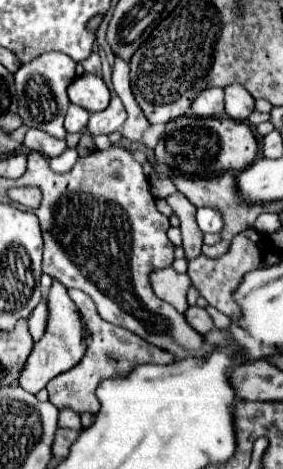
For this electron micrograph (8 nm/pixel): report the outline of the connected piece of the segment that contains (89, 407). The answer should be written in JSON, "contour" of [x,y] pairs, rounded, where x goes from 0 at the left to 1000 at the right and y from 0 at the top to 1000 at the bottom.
{"contour":[[[244,616],[251,638],[265,642],[272,659],[300,691],[300,729],[307,736],[300,761],[279,778],[265,778],[251,791],[201,800],[194,808],[180,808],[166,817],[166,834],[173,834],[173,855],[201,868],[201,872],[251,872],[265,881],[343,881],[350,876],[350,855],[336,846],[336,825],[350,821],[350,812],[399,804],[399,800],[442,800],[456,795],[484,774],[604,774],[611,757],[597,748],[576,748],[548,736],[527,736],[519,727],[505,727],[498,719],[484,719],[477,710],[413,697],[399,689],[378,689],[357,680],[350,663],[336,659],[336,646],[322,633],[307,633],[307,625],[279,620],[279,616]]]}

